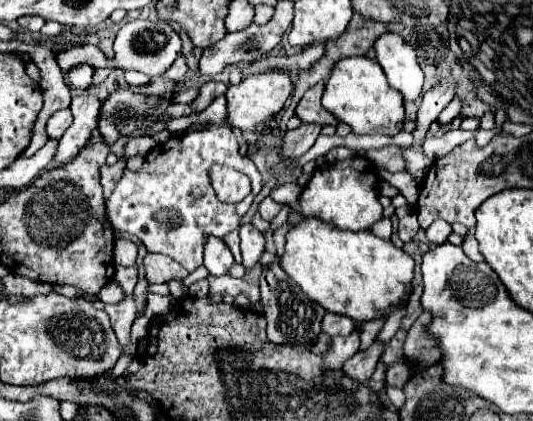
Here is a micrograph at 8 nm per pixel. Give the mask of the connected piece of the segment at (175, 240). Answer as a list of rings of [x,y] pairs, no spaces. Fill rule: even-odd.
[[[210,125],[204,131],[190,133],[184,137],[170,137],[168,141],[158,143],[146,155],[144,165],[138,171],[126,169],[122,179],[116,183],[112,195],[106,199],[106,215],[110,217],[108,221],[112,223],[114,231],[140,237],[148,251],[164,253],[188,271],[194,271],[202,265],[204,237],[224,237],[226,233],[238,229],[238,219],[250,209],[260,187],[260,173],[252,159],[244,157],[238,151],[238,139],[234,137],[234,133],[228,127]],[[214,163],[222,163],[248,175],[252,179],[252,193],[236,205],[218,201],[214,187],[210,185],[210,167]],[[164,211],[174,213],[176,223],[164,223]]]

